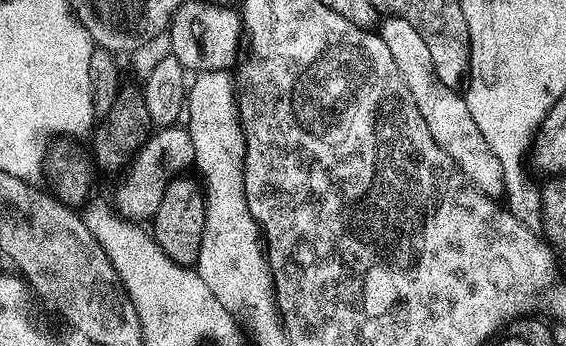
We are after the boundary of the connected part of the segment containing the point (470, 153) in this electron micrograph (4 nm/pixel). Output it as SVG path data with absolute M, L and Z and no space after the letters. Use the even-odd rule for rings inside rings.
M385 16L379 22L378 32L382 43L390 51L394 63L398 63L398 75L402 75L402 83L414 95L414 103L418 103L418 111L422 111L422 119L426 119L426 127L430 127L430 135L446 155L456 163L464 178L478 191L487 197L500 199L504 197L504 176L502 163L498 163L498 155L490 151L490 143L482 139L482 131L478 131L478 123L470 115L470 107L466 107L463 96L457 90L446 87L442 79L434 71L434 63L430 59L430 50L426 48L422 35L406 19Z

